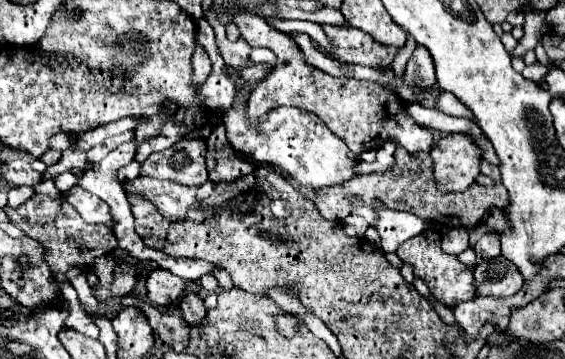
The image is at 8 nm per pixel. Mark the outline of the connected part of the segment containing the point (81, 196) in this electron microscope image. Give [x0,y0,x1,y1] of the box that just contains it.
[64,186,116,228]

